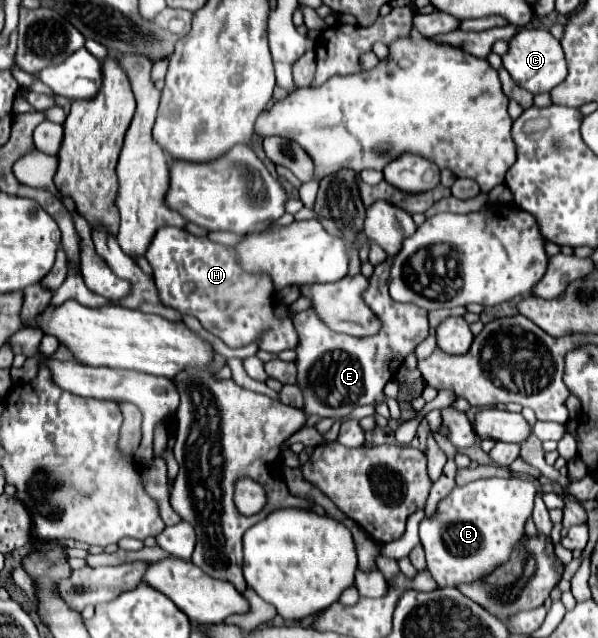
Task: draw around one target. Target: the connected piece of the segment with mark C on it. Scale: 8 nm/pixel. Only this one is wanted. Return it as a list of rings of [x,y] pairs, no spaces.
[[[533,27],[521,29],[509,41],[509,51],[507,55],[503,55],[503,67],[509,71],[509,75],[521,89],[531,91],[533,95],[551,91],[567,77],[567,63],[565,63],[561,43],[549,31],[533,29]]]

